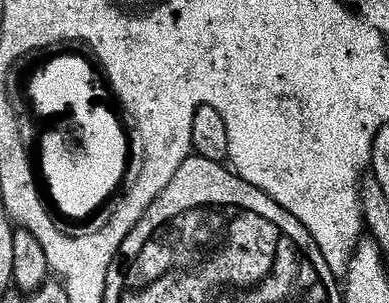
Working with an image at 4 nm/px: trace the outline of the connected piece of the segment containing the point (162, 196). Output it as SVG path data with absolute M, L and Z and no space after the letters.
M191 154L181 163L179 170L175 170L171 182L167 182L167 186L163 186L163 190L155 198L155 202L151 202L151 206L147 206L143 218L139 218L139 222L136 223L137 230L135 232L139 232L139 236L149 234L159 224L157 220L165 220L165 218L173 216L175 212L179 212L187 206L195 206L195 204L201 204L201 202L211 202L211 206L233 204L235 196L237 196L237 202L243 202L245 194L247 194L247 206L263 208L263 212L269 212L269 218L275 220L279 226L283 226L303 248L315 246L315 242L303 226L303 222L299 222L291 214L287 214L287 210L283 210L283 206L279 206L279 202L273 201L263 190L257 189L253 182L249 180L247 182L243 177L236 176L235 173L228 172L228 170L233 171L226 167L224 163Z

